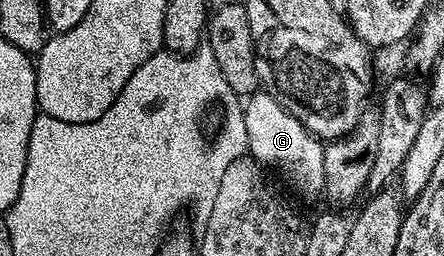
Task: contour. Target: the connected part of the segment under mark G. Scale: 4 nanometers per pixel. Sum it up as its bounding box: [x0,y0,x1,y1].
[243,92,325,194]

